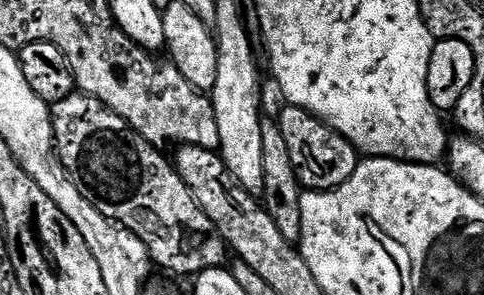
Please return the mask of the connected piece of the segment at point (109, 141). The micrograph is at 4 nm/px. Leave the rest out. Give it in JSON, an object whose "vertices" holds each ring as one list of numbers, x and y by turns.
{"vertices":[[82,91,71,93,65,99,54,102,50,106,51,122,53,123,53,135,55,136,55,152,59,155,59,162,69,174,75,186,109,219,123,225,151,253,152,262,171,273,191,273,198,275,206,269,217,269,224,264,229,257,227,242,222,235,215,230,209,215,199,209,199,205,193,199,189,187,181,179,174,164,162,157,156,146,150,145,147,140,136,133,109,107,105,107,95,97,88,97]]}

